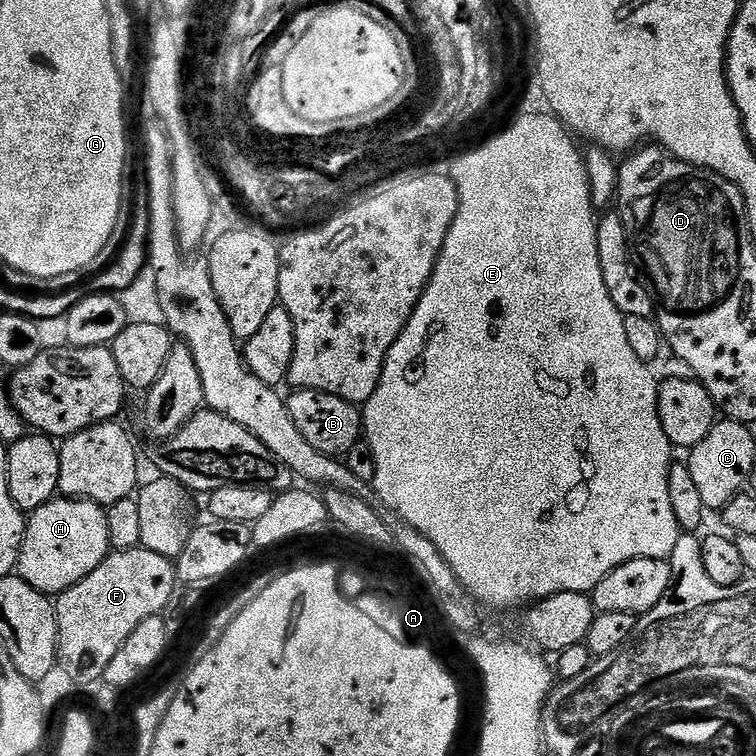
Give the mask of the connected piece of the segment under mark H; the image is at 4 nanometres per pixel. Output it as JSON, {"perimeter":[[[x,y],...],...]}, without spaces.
{"perimeter":[[[53,498],[34,509],[26,520],[24,541],[20,547],[18,575],[34,590],[45,594],[59,594],[70,586],[82,582],[86,574],[90,574],[108,557],[110,551],[110,534],[106,526],[107,511],[93,500],[77,500],[75,498]]]}

